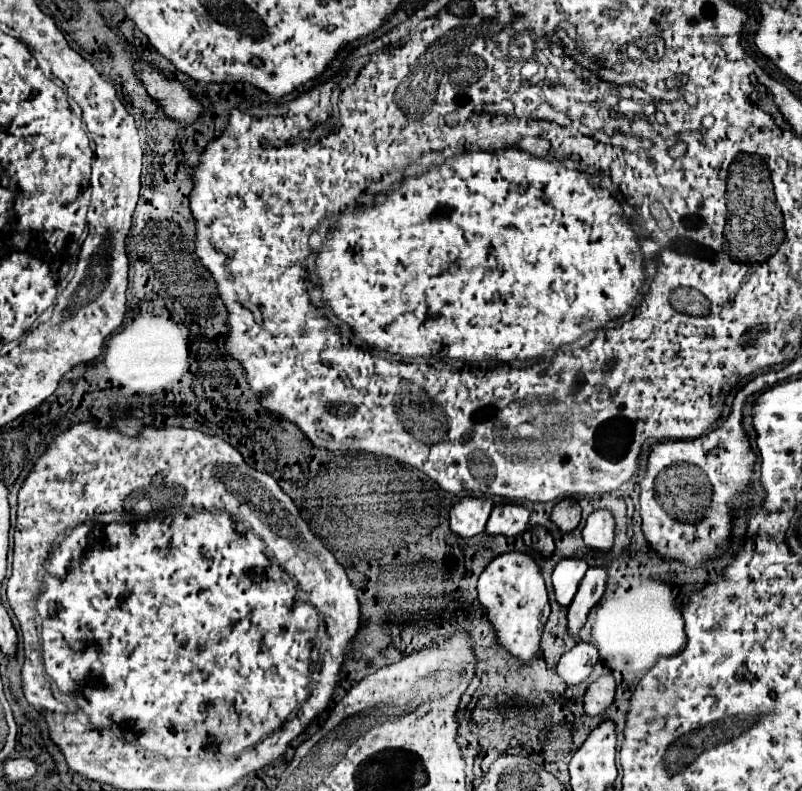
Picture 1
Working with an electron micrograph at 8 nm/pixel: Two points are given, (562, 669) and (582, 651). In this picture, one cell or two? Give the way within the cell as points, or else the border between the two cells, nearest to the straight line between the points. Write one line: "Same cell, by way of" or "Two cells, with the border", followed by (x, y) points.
Same cell, by way of (572, 662)

